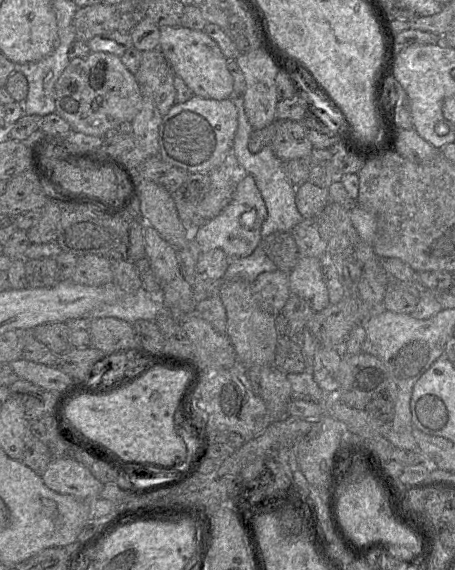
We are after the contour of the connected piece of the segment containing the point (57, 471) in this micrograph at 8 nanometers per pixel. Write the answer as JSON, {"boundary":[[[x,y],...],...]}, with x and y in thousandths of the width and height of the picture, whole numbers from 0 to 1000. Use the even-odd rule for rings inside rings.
{"boundary":[[[156,802],[114,804],[90,839],[112,860],[171,877],[209,874],[229,851]]]}

